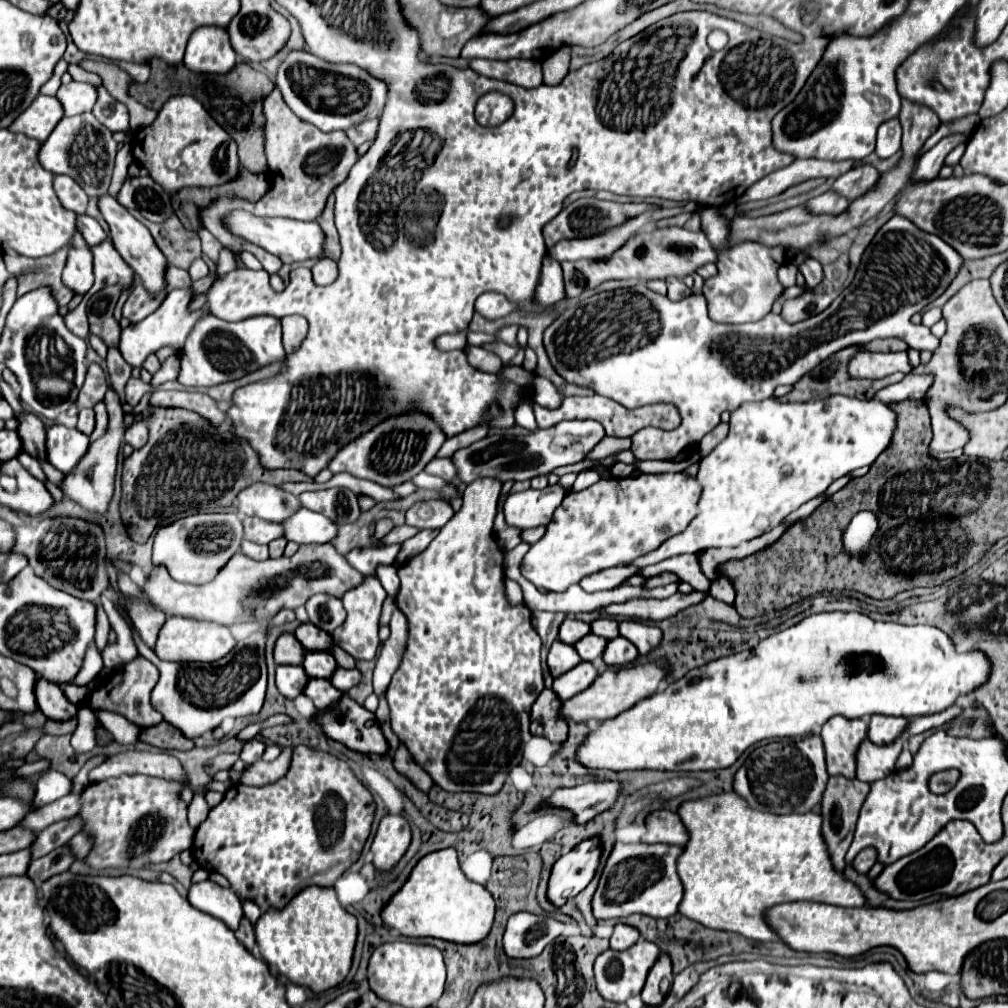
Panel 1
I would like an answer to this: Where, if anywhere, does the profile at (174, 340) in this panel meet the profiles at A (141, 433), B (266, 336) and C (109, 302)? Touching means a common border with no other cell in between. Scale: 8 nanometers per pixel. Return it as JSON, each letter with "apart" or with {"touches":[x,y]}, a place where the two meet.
{"A":"apart","B":{"touches":[191,331]},"C":{"touches":[119,338]}}

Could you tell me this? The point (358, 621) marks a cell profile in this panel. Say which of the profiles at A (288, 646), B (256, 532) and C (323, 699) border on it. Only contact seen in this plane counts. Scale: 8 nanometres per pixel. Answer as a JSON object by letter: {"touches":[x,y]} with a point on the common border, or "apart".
{"A":"apart","B":"apart","C":"apart"}

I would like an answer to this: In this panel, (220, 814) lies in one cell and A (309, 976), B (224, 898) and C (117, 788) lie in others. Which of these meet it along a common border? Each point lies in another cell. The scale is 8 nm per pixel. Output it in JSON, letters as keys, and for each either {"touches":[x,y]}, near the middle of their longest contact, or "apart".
{"A":{"touches":[297,893]},"B":{"touches":[235,892]},"C":{"touches":[193,838]}}

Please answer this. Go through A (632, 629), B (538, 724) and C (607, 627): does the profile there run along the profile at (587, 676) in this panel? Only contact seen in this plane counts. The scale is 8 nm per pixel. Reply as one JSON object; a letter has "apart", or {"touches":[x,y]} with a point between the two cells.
{"A":"apart","B":{"touches":[556,693]},"C":"apart"}

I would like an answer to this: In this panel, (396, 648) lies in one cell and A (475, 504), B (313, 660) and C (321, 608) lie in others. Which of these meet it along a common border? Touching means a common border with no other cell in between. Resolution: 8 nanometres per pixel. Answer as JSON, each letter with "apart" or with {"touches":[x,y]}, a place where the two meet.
{"A":{"touches":[405,648]},"B":"apart","C":"apart"}

